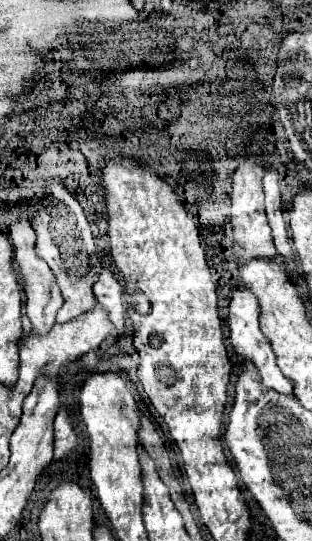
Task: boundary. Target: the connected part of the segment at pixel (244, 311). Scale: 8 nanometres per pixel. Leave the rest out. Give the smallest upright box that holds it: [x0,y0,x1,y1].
[228,288,292,394]

